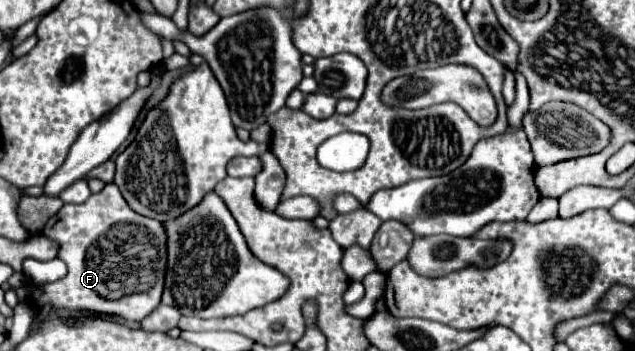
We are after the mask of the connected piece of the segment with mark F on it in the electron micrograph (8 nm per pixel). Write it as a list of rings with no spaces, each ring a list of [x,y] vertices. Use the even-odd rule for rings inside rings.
[[[106,184],[98,194],[92,194],[84,204],[64,204],[44,226],[44,236],[56,240],[58,258],[68,266],[68,274],[56,282],[46,282],[40,286],[28,286],[28,304],[32,308],[44,308],[46,304],[66,310],[76,316],[120,316],[124,320],[140,322],[158,304],[164,288],[166,272],[166,234],[158,220],[140,216],[128,208],[122,200],[116,184]]]

